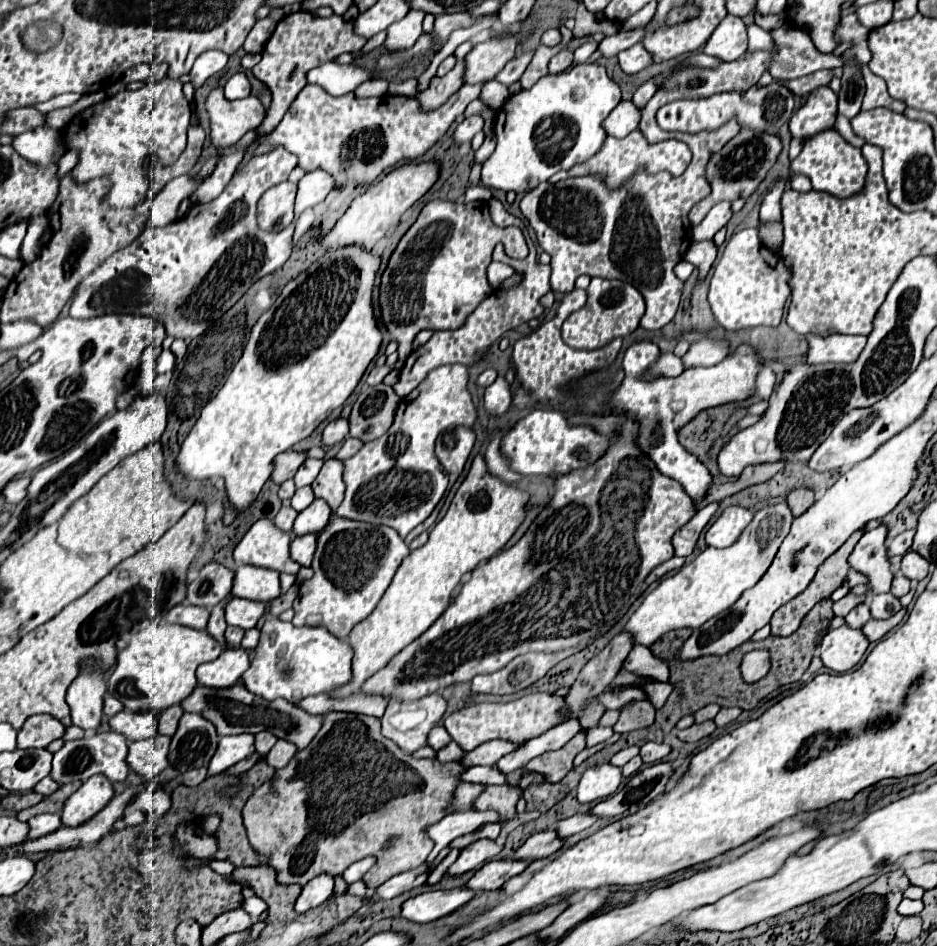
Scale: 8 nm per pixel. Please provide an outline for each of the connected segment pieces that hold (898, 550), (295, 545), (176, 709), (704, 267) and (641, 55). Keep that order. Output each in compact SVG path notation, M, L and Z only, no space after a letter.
M916 529L904 531L904 533L900 533L898 537L894 537L892 543L888 545L888 553L890 553L890 555L904 555L904 553L910 549L910 545L912 545L914 533L916 533Z
M308 533L308 535L292 539L292 543L290 543L290 555L302 567L310 567L314 551L316 551L316 539L318 539L316 533Z
M174 705L168 711L164 711L162 715L158 715L158 733L174 737L176 729L178 729L178 721L182 715L184 715L184 709L180 705Z
M708 239L708 241L694 241L688 247L686 259L690 263L700 263L698 271L700 271L700 279L702 279L708 273L708 269L712 267L712 263L716 259L716 253L718 253L718 247L716 247L716 243L712 239Z
M640 43L640 45L634 45L634 47L618 53L618 63L626 75L634 75L634 73L642 71L644 67L648 67L652 63L652 57Z

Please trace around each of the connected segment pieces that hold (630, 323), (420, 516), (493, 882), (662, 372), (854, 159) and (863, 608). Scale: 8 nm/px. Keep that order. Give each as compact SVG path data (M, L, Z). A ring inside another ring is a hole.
M594 277L590 281L590 287L588 287L588 301L586 301L586 305L582 309L574 311L564 321L564 325L562 325L562 339L574 349L598 349L598 347L604 347L614 337L626 337L632 331L636 331L636 327L640 325L642 315L644 315L644 297L630 283L622 283L622 281L616 281L616 279Z
M440 365L402 399L394 423L380 439L362 445L362 449L344 461L342 479L346 483L344 501L336 509L338 517L388 525L404 539L422 523L442 499L448 487L448 475L434 455L436 437L452 425L474 425L476 407L468 391L468 369L464 365Z
M502 859L502 861L490 861L482 869L474 873L474 877L468 881L466 887L472 891L494 891L500 889L510 877L520 875L530 861L520 861L520 859Z
M660 353L658 361L654 361L650 369L646 369L642 379L650 381L654 377L678 377L682 371L684 371L684 365L680 357L676 357L674 353Z
M826 129L804 141L804 147L802 147L800 155L792 161L790 171L808 175L812 181L812 187L816 191L826 191L834 197L846 199L846 197L858 195L864 189L868 165L858 147L852 147L850 143L846 143L836 129Z
M862 603L854 611L850 611L844 619L846 619L846 625L850 625L852 629L862 629L866 625L866 621L870 619L870 609L866 603Z

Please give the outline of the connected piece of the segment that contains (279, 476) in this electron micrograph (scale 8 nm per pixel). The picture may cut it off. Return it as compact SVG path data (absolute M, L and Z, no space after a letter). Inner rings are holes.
M284 451L274 459L274 471L272 481L284 483L286 479L292 479L298 467L306 461L306 451Z

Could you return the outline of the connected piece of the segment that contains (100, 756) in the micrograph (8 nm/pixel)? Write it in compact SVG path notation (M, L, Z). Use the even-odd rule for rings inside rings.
M94 733L92 737L84 737L78 741L66 741L60 751L56 751L52 759L52 771L50 777L58 781L60 785L72 783L72 781L86 781L92 775L104 775L112 783L124 781L128 775L128 763L126 763L126 739L120 733Z

